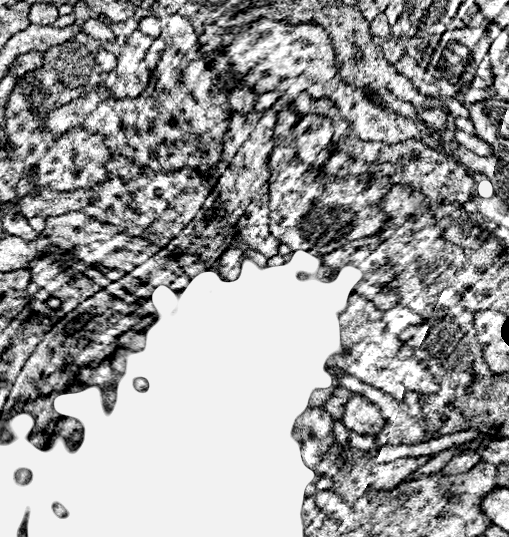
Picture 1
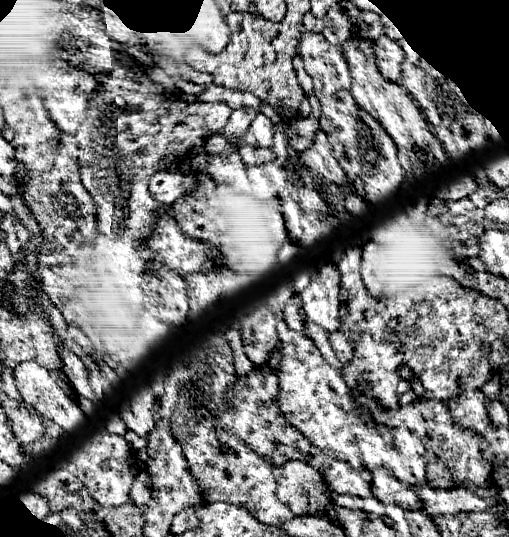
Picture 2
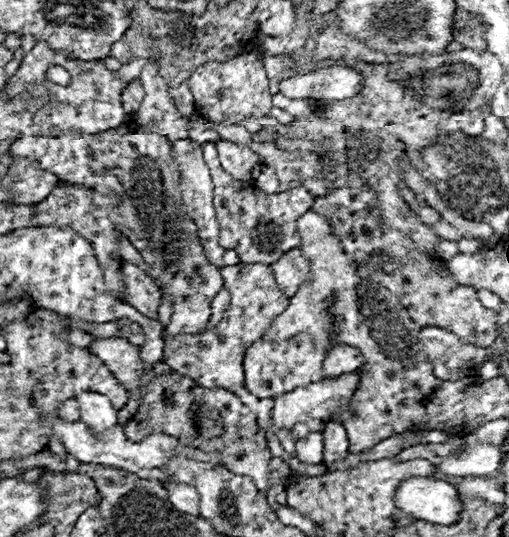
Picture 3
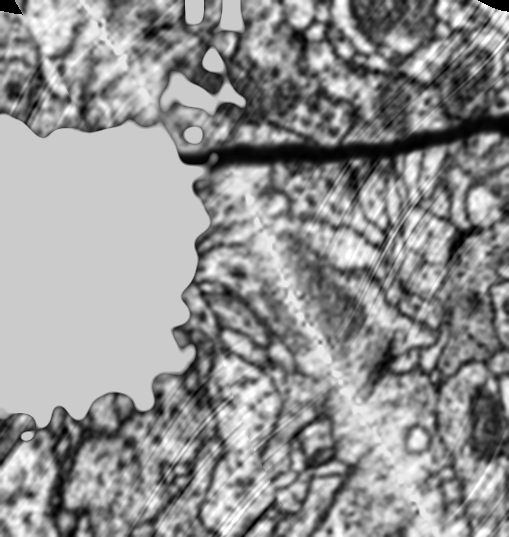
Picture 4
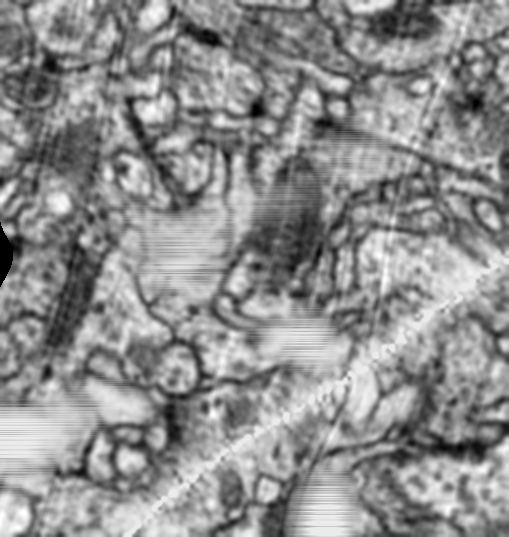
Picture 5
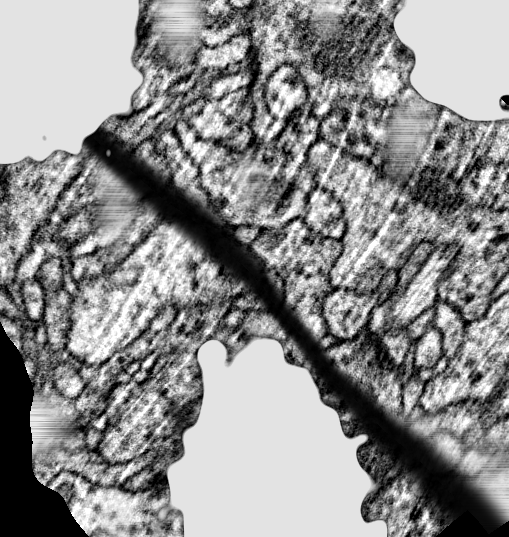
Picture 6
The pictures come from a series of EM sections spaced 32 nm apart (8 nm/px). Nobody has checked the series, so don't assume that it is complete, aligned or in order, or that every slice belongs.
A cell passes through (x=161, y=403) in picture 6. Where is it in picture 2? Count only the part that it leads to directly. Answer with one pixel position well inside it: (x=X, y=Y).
(x=449, y=335)

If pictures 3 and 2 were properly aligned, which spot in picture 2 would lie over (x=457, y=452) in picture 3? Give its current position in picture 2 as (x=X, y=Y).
(x=150, y=48)

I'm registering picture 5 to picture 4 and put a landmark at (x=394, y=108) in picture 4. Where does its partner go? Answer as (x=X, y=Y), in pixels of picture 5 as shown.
(x=69, y=147)

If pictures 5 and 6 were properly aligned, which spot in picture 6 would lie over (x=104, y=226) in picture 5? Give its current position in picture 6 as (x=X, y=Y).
(x=350, y=128)

